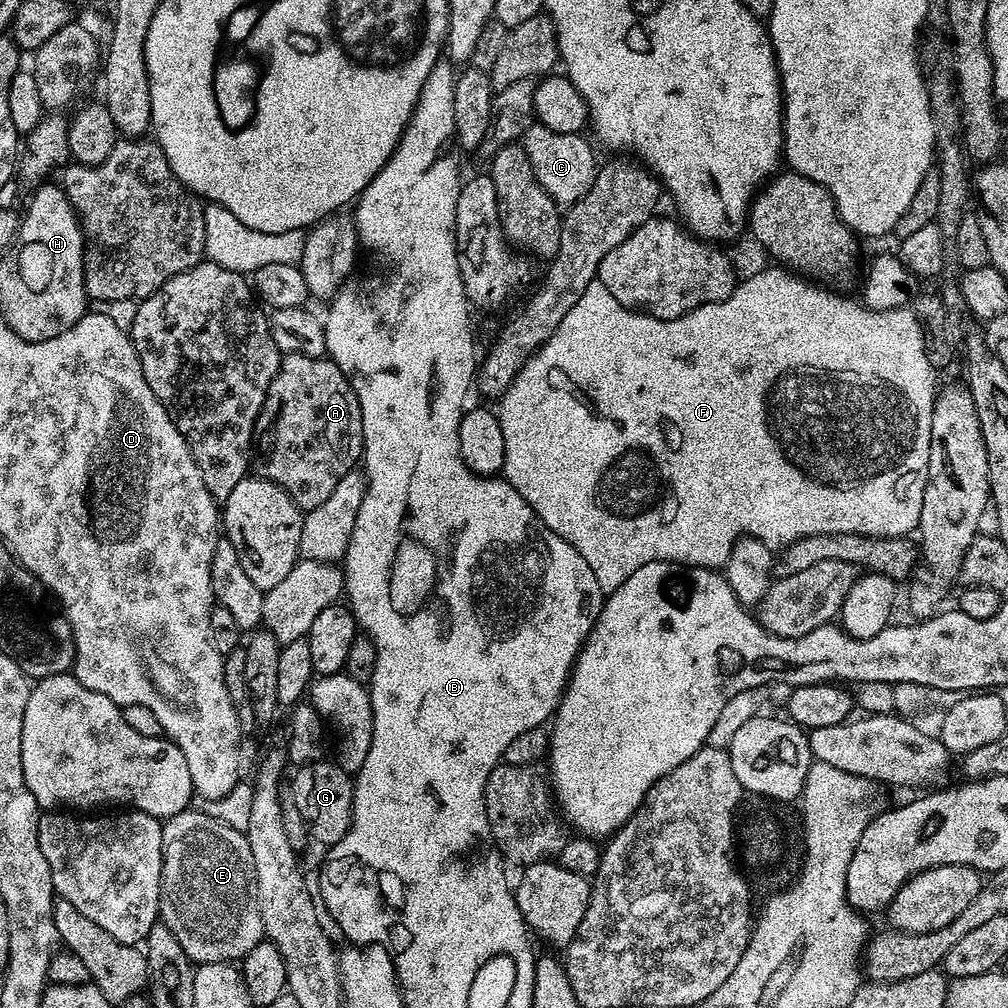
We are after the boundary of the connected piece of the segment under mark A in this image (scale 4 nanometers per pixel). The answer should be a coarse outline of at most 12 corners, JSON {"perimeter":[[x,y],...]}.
{"perimeter":[[281,355],[255,475],[301,510],[364,455],[356,391],[330,358]]}

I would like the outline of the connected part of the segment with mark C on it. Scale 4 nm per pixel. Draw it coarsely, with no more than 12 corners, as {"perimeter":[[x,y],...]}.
{"perimeter":[[538,122],[522,137],[534,174],[557,204],[590,190],[598,159],[581,133]]}

